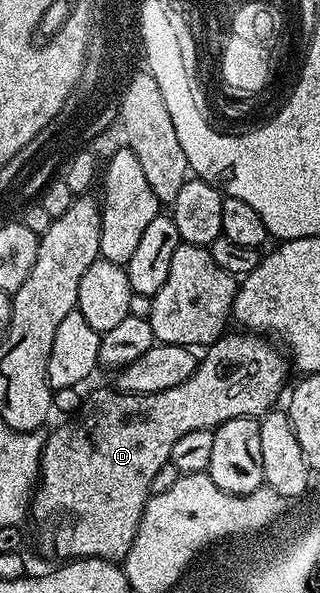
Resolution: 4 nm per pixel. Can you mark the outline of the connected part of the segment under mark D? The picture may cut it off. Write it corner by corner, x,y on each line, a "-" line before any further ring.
251,332
236,333
240,334
225,333
220,339
207,347
203,351
204,358
202,354
202,357
197,361
196,371
186,380
182,380
182,384
178,384
174,388
166,388
166,392
154,392
153,394
125,394
115,388
96,390
89,398
87,396
83,399
79,409
69,417
73,417
69,422
62,423
52,435
49,433
45,437
44,451
40,457
40,477
30,503
31,521
36,521
36,526
40,529
36,534
36,542
40,545
42,553
49,554
52,558
60,558
56,560
104,558
107,562
116,562
117,560
127,559
150,497
150,480
154,480
154,475
158,472
158,468
162,468
162,464
170,461
174,444
178,444
178,440
190,432
213,431
226,420
234,420
235,418
255,418
259,420
279,403
276,401
279,400
280,393
282,393
281,398
285,393
284,381
288,378
288,370
290,371
289,359
267,337

